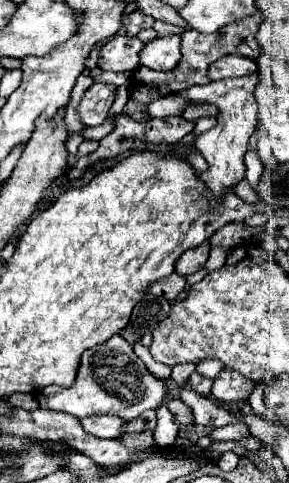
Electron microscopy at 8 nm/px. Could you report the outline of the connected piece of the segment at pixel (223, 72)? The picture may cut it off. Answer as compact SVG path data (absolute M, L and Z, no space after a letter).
M224 55L212 67L208 69L210 81L226 79L226 77L242 77L252 71L256 71L256 61L254 59L244 59L242 55Z

